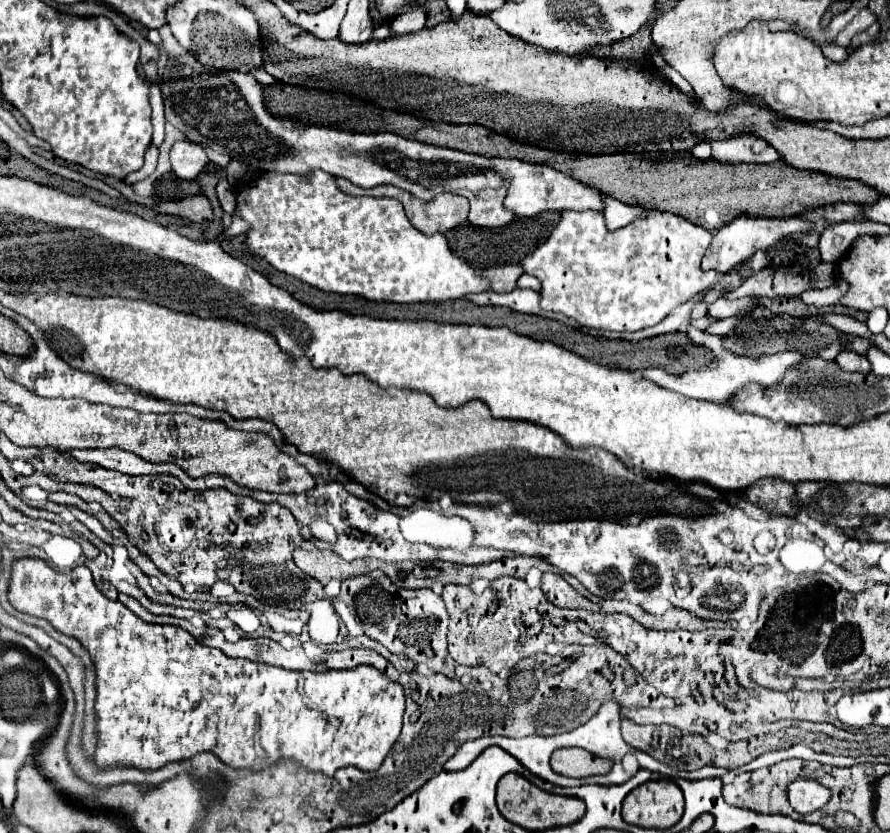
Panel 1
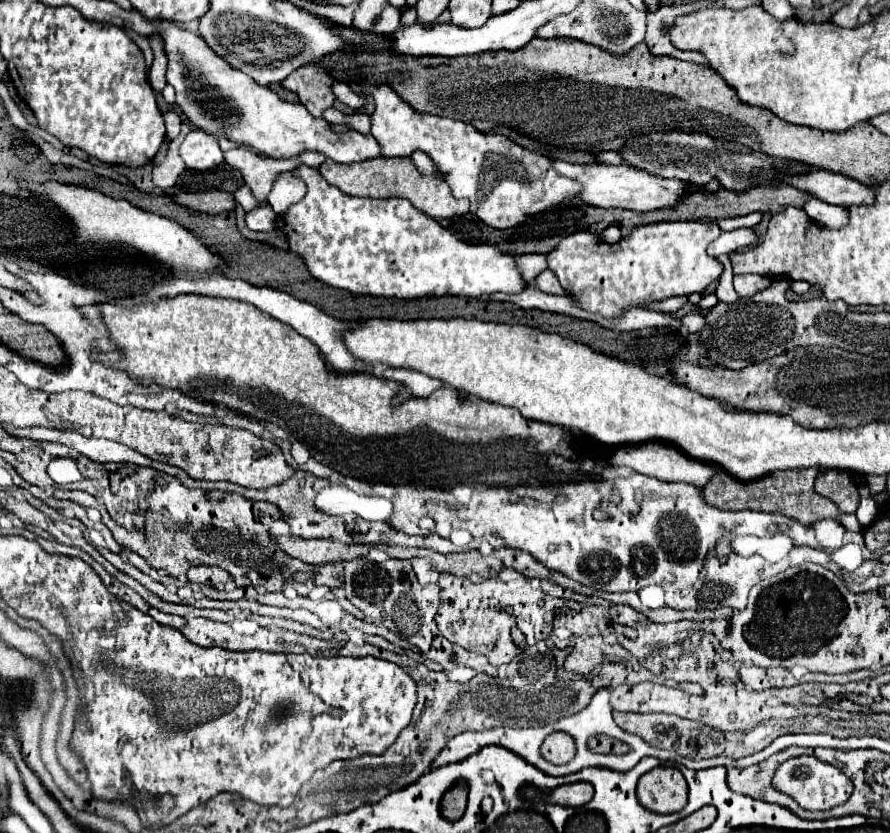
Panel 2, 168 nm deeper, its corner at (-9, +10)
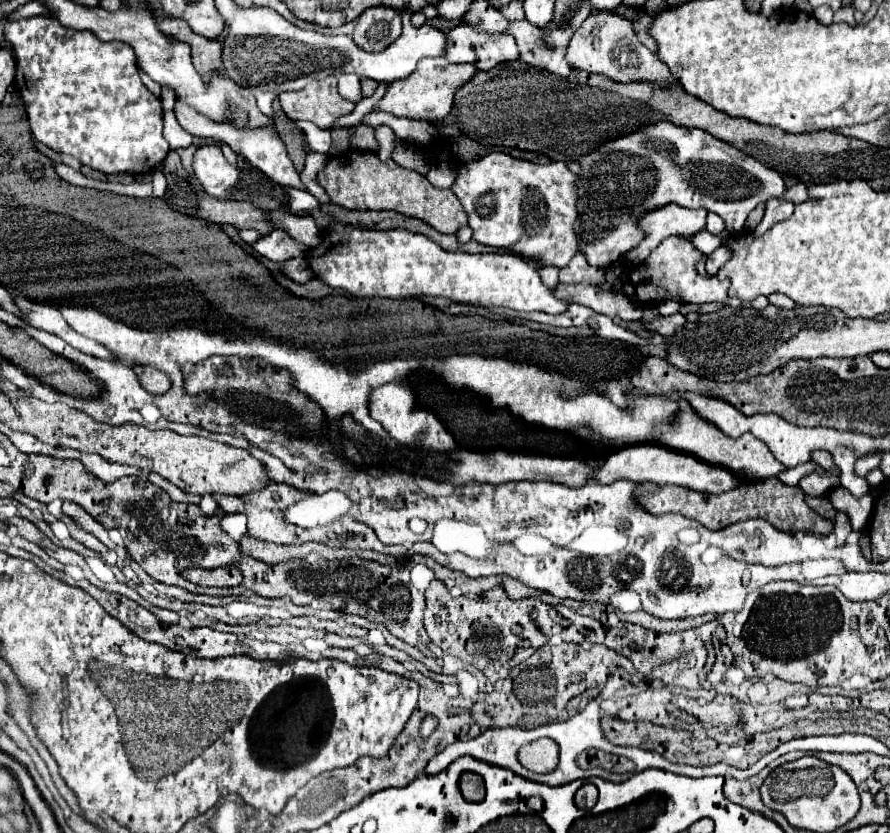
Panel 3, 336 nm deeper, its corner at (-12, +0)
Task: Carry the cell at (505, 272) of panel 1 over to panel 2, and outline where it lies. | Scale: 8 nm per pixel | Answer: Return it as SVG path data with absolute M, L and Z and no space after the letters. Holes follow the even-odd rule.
M527 253L527 255L519 255L517 261L519 265L519 271L523 273L523 279L527 283L533 283L535 277L547 269L547 259L545 255L539 255L539 253Z

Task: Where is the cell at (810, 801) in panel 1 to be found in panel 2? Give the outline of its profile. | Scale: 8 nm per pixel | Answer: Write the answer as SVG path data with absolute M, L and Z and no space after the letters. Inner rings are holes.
M801 755L801 757L781 763L781 767L777 769L777 773L773 777L773 787L791 795L803 809L809 809L809 811L831 809L835 805L841 805L853 793L853 783L845 777L845 773L841 769L837 769L829 763L823 763L815 757L809 757L809 755Z

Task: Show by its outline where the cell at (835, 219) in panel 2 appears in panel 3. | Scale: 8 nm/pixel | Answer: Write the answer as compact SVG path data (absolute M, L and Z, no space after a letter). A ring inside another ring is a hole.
M770 199L770 207L766 205L766 211L764 211L764 217L762 217L762 223L756 227L756 235L758 233L764 233L768 227L776 225L778 221L786 219L788 215L792 215L794 211L794 203L786 201L786 199Z

